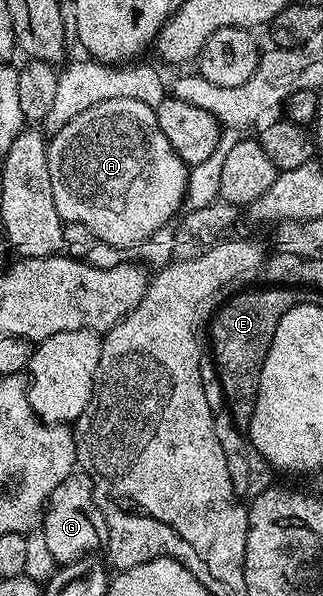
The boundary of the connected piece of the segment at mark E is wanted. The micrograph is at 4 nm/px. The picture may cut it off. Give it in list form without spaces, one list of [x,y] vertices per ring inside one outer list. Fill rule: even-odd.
[[[288,285],[266,287],[235,295],[214,316],[211,322],[212,363],[219,381],[223,378],[223,368],[227,368],[227,364],[247,364],[247,368],[243,368],[243,376],[231,376],[231,380],[243,380],[243,388],[259,388],[260,370],[263,369],[277,323],[294,305],[301,302],[299,296],[289,298],[292,289]]]

